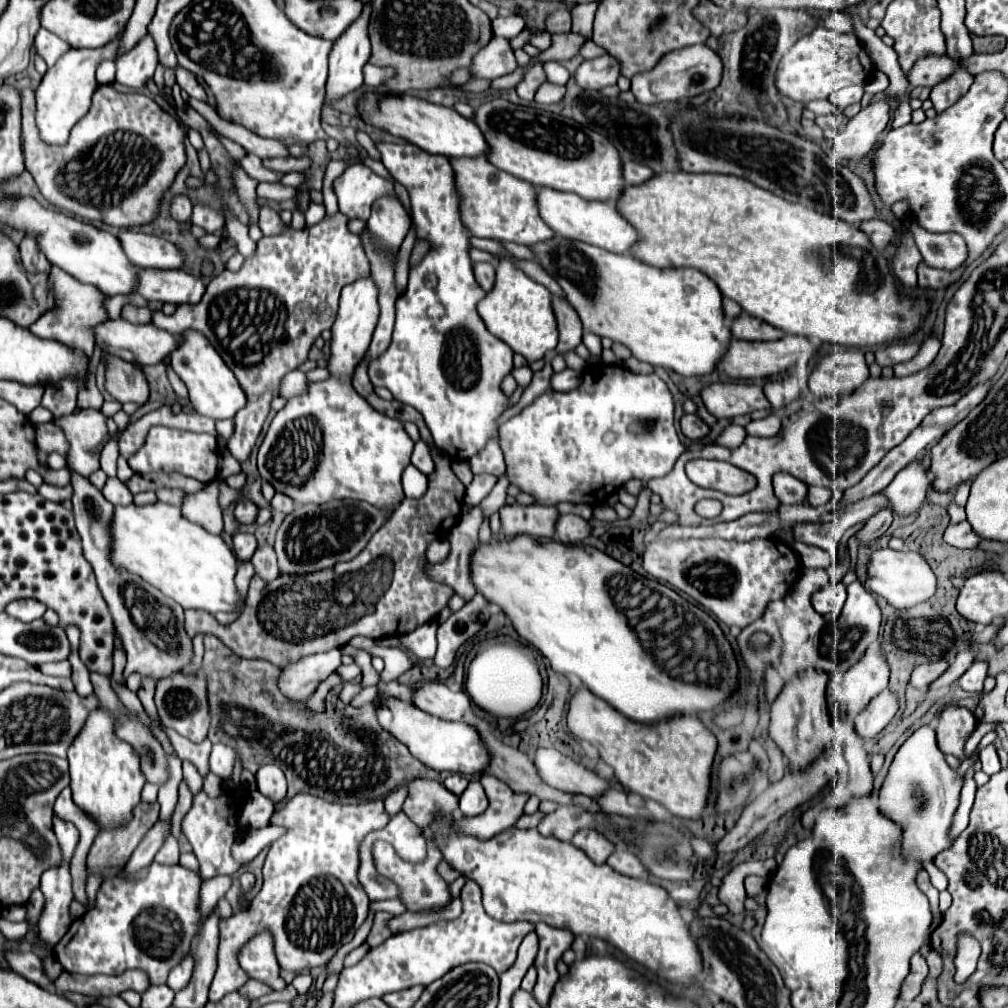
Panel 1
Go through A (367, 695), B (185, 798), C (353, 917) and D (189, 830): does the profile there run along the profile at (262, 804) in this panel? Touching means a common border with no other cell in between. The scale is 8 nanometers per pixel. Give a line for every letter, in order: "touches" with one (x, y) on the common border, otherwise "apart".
A: apart
B: apart
C: touches (270, 817)
D: touches (241, 813)

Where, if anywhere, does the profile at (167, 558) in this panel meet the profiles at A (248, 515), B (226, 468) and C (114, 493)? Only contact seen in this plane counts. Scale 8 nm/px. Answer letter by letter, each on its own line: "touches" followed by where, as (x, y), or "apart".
A: apart
B: apart
C: touches (124, 505)

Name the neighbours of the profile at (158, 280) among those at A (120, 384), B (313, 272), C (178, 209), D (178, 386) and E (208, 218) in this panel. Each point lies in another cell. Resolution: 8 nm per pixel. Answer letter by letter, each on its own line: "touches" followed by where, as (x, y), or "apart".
A: apart
B: touches (196, 303)
C: apart
D: apart
E: apart

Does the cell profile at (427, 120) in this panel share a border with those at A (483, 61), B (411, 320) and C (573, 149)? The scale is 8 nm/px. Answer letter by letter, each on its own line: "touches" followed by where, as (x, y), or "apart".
A: apart
B: touches (427, 150)
C: touches (484, 136)

